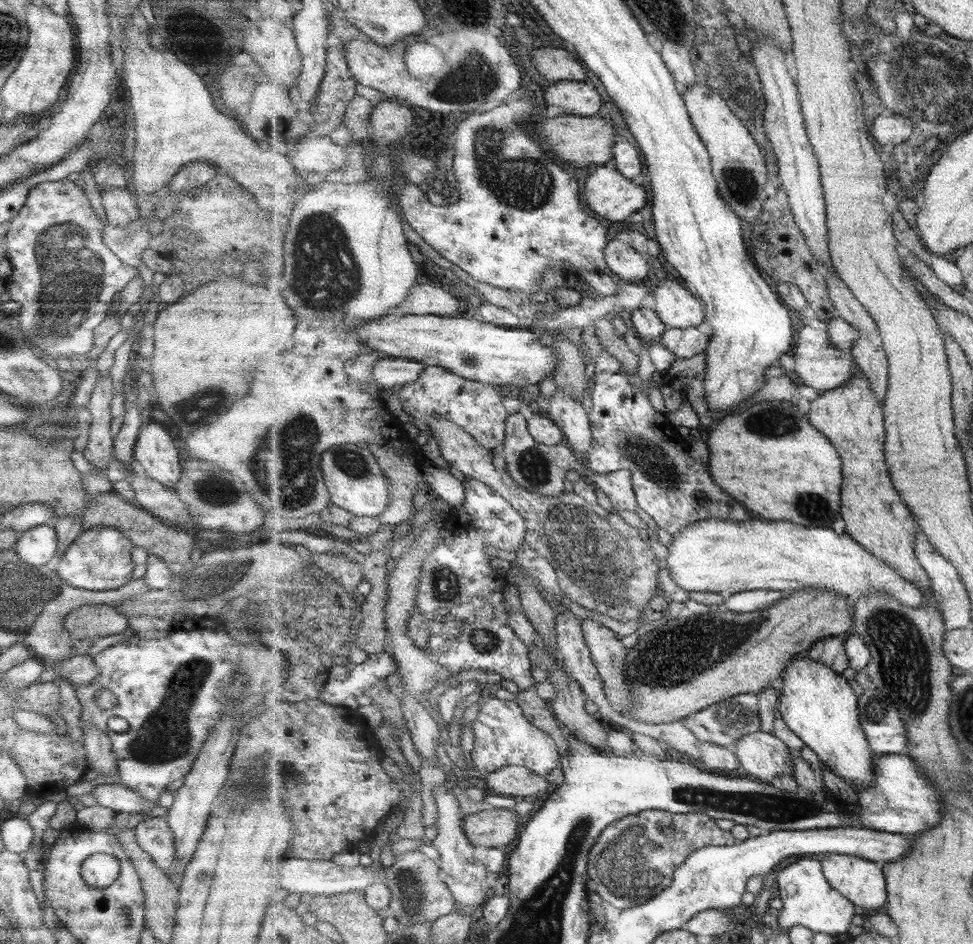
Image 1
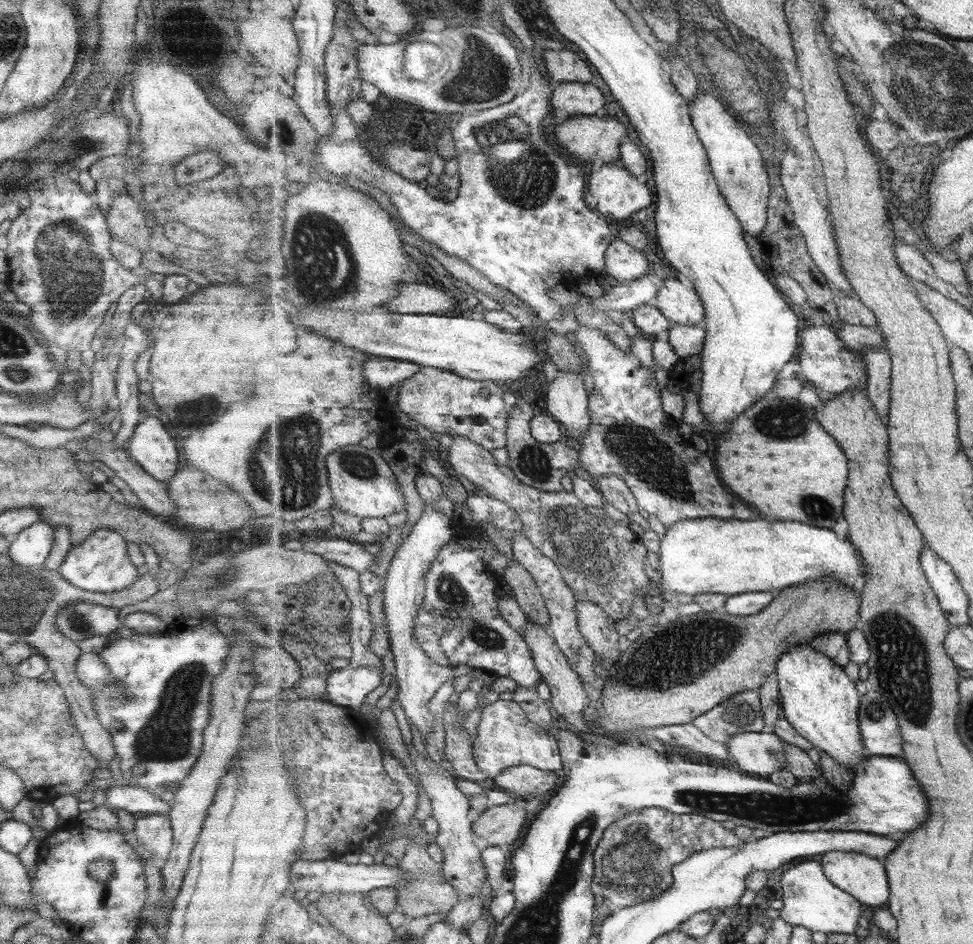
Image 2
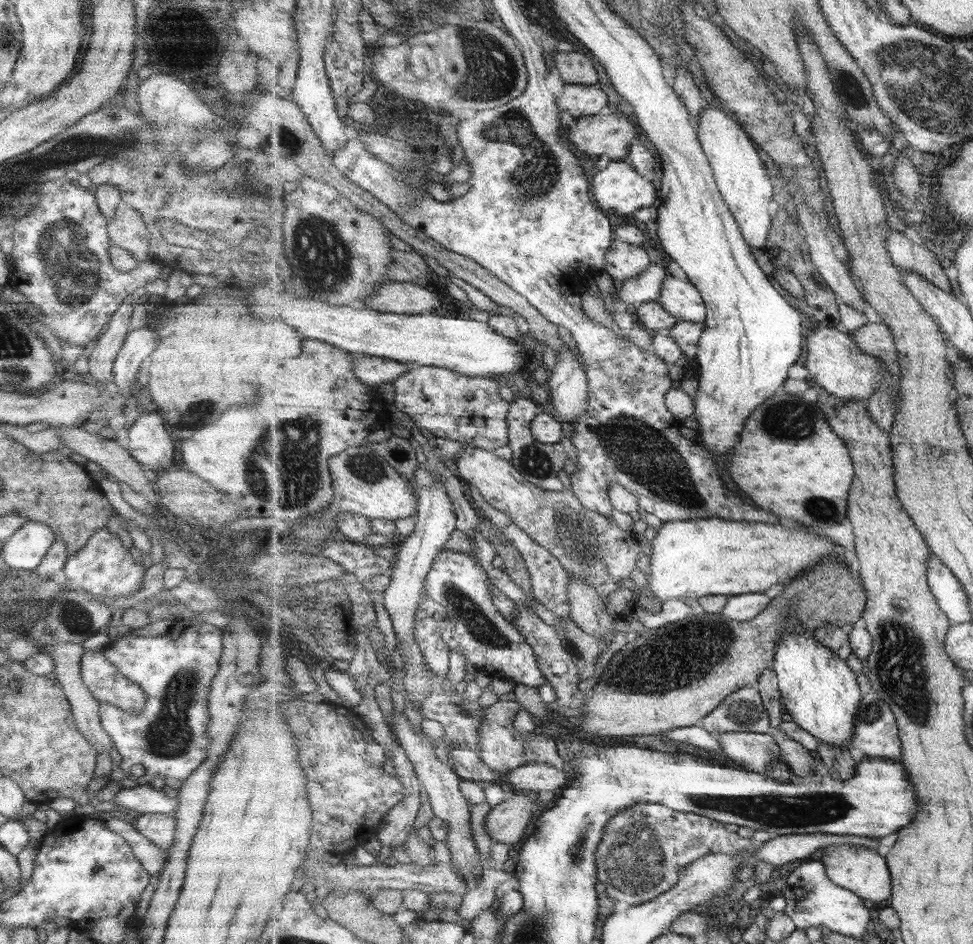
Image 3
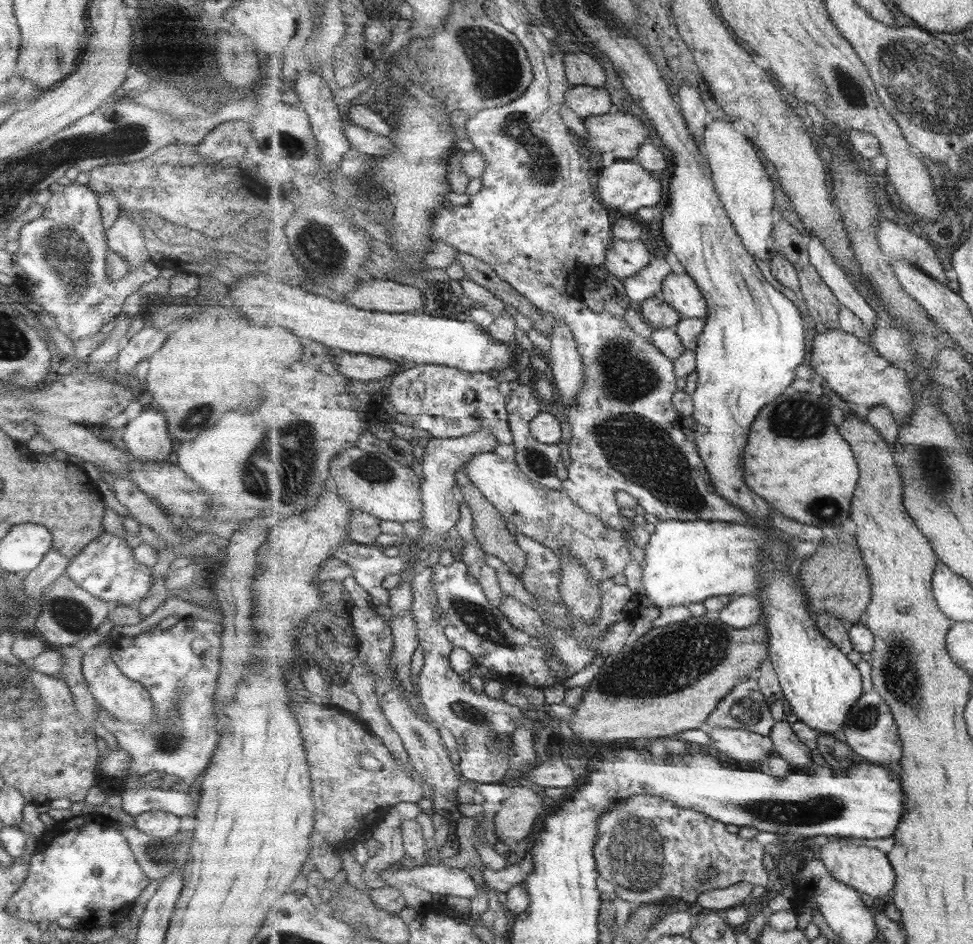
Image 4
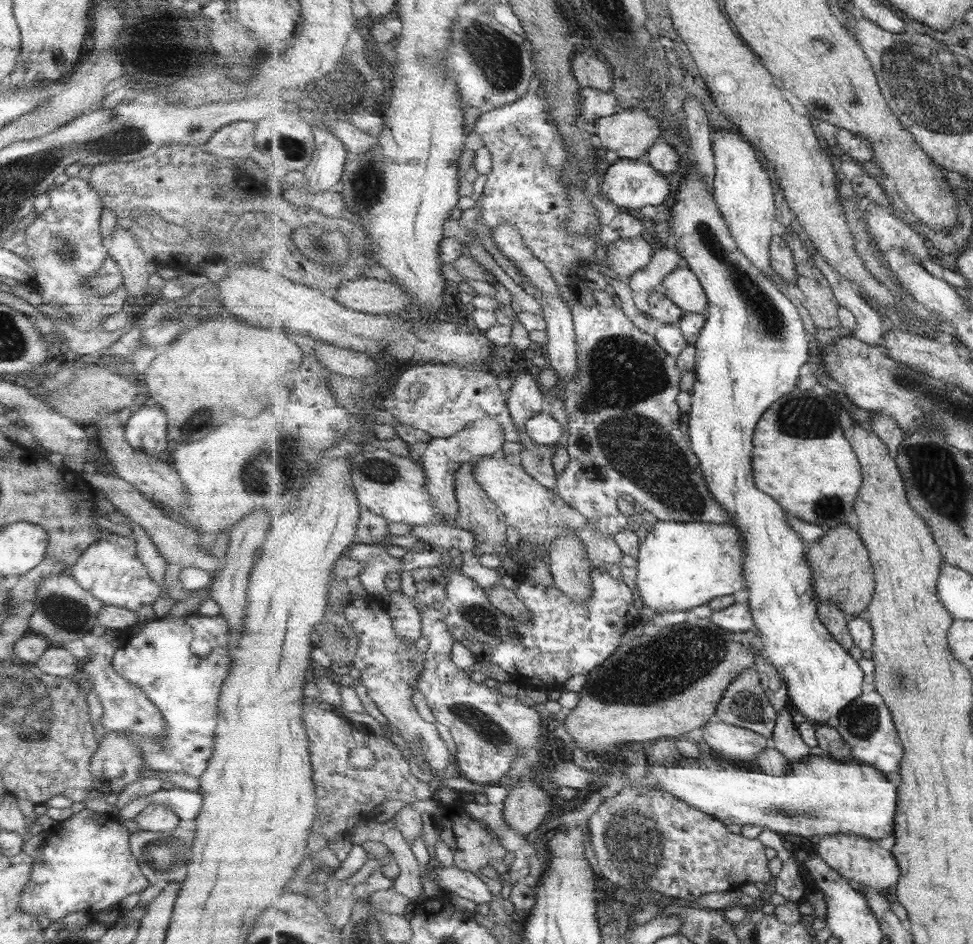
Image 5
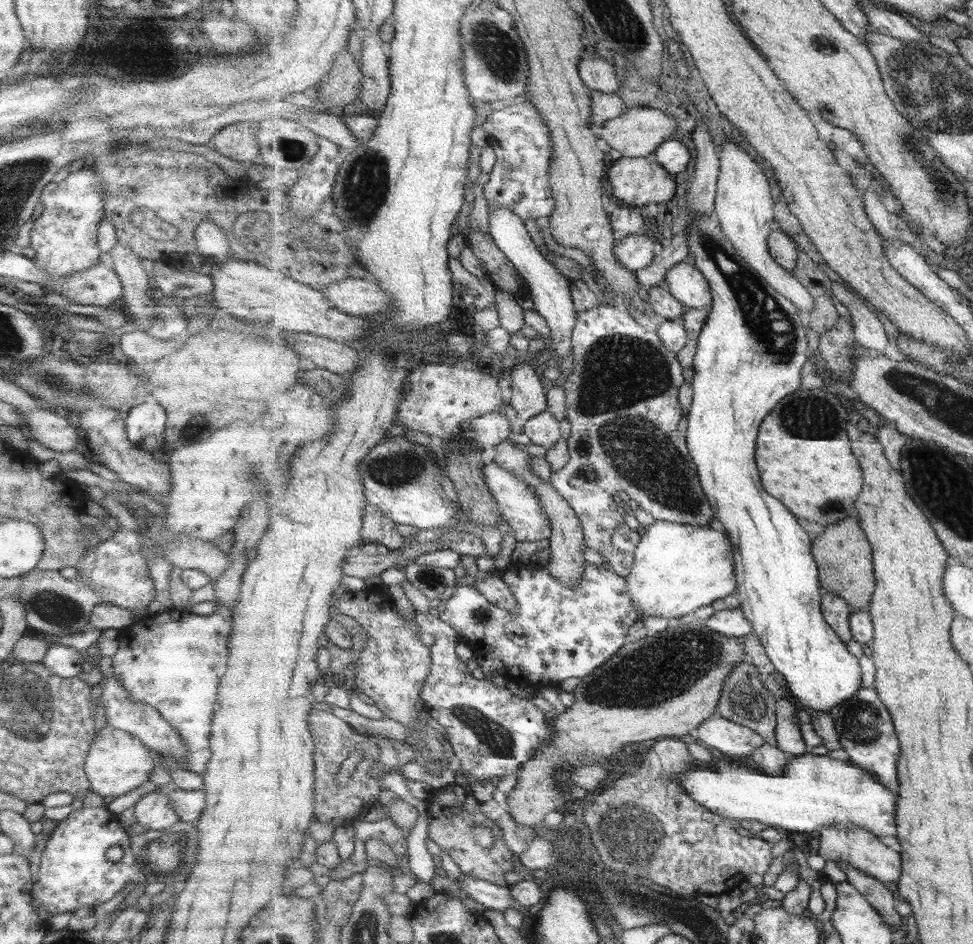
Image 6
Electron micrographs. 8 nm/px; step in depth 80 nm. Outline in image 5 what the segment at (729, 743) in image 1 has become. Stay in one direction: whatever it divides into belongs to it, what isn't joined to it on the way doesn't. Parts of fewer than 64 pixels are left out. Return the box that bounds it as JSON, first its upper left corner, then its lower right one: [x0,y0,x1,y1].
[715,670,778,738]

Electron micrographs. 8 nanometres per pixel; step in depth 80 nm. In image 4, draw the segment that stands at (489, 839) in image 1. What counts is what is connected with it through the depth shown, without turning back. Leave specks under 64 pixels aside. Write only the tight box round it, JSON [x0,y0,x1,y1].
[494,786,543,842]

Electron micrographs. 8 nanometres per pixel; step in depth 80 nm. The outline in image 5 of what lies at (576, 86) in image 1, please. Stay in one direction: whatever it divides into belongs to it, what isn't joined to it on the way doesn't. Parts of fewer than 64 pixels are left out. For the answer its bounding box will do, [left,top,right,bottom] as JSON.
[580,87,620,124]

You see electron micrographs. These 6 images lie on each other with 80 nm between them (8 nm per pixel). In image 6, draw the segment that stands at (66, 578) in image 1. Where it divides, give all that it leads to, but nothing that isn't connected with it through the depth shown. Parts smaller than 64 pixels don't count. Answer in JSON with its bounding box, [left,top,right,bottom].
[77,530,154,611]

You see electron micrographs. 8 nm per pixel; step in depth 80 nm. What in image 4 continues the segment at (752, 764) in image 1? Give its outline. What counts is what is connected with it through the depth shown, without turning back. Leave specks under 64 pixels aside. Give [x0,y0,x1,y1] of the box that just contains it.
[707,728,792,778]

